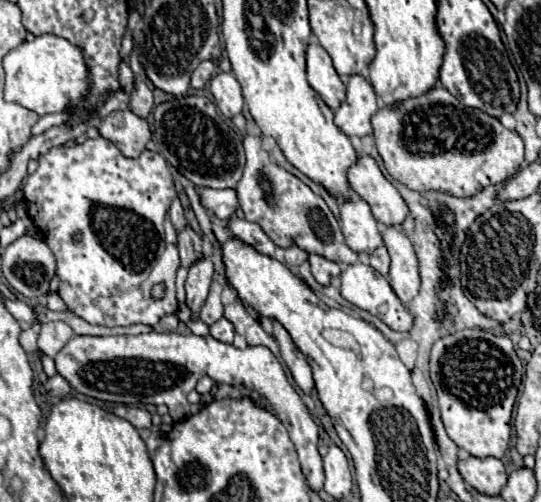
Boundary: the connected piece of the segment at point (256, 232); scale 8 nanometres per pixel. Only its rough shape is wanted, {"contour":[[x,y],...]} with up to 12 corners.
{"contour":[[232,215],[228,231],[258,253],[274,255],[274,243],[256,223]]}

